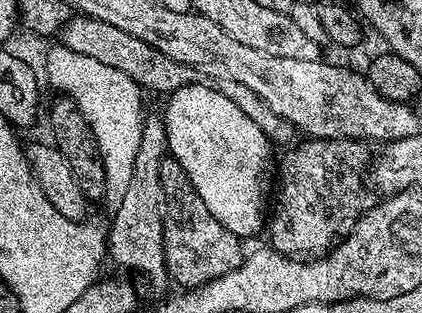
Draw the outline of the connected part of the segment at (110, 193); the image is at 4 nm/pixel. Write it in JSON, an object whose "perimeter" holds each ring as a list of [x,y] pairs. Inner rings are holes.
{"perimeter":[[[53,50],[45,58],[45,66],[53,73],[53,78],[62,86],[64,93],[74,98],[83,116],[89,121],[91,132],[97,141],[97,147],[103,160],[105,173],[105,192],[103,202],[110,208],[123,204],[123,196],[127,196],[132,173],[135,172],[135,156],[139,152],[139,140],[143,125],[141,114],[142,87],[131,76],[107,67],[95,60],[93,56],[81,55],[74,50]],[[61,54],[65,56],[65,62]]]}

